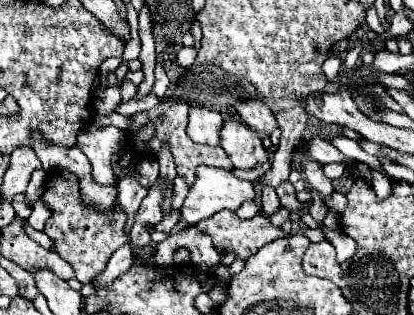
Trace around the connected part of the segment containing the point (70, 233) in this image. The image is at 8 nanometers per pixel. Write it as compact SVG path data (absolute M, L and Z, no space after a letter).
M58 169L48 175L44 195L40 199L46 201L48 209L52 211L50 219L46 221L44 233L54 241L56 253L72 265L72 269L76 271L76 279L82 285L90 285L90 281L94 281L94 273L100 273L106 267L110 253L128 243L128 235L124 231L128 217L124 209L117 201L109 213L98 213L94 207L88 207L82 201L78 177L74 177L74 173L70 173L68 169Z

